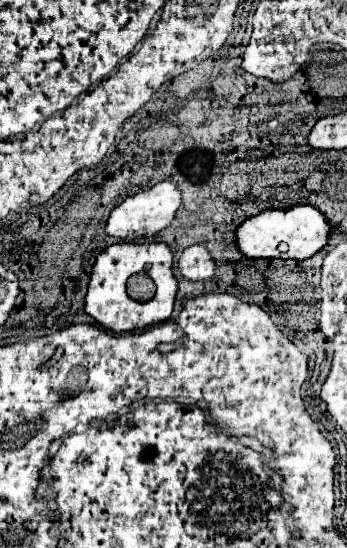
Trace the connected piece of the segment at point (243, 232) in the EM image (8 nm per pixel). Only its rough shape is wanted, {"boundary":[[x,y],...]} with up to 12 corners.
{"boundary":[[316,207],[262,211],[234,235],[252,259],[306,259],[330,225]]}

